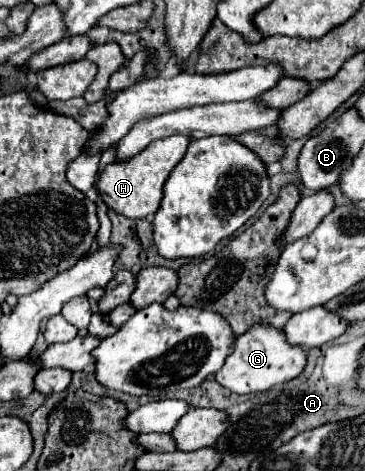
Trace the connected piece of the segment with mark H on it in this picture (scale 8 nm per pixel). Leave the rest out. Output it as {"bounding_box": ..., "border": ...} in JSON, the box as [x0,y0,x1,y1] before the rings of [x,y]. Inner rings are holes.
{"bounding_box":[97,135,189,219],"border":[[[171,135],[149,143],[149,147],[141,151],[137,157],[133,157],[129,163],[109,163],[97,181],[97,189],[105,205],[129,219],[151,219],[161,205],[163,185],[169,179],[175,165],[185,157],[187,145],[189,139],[185,139],[185,135]]]}

